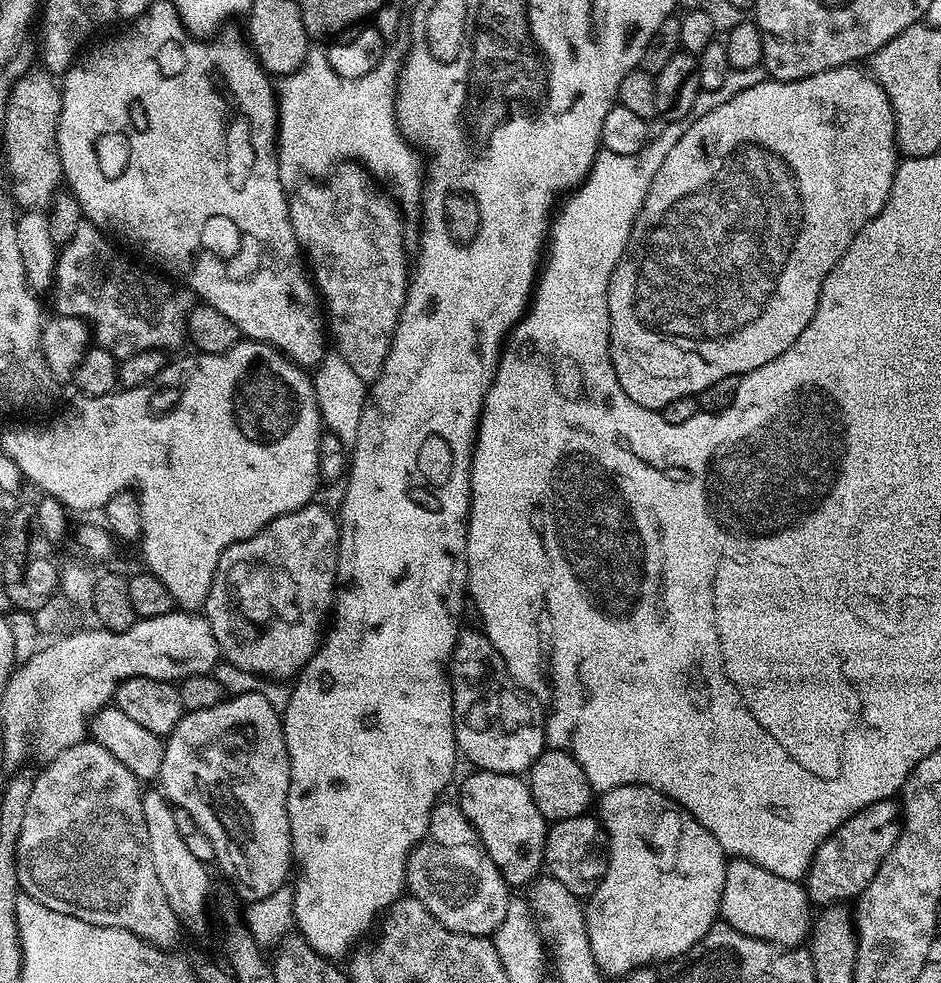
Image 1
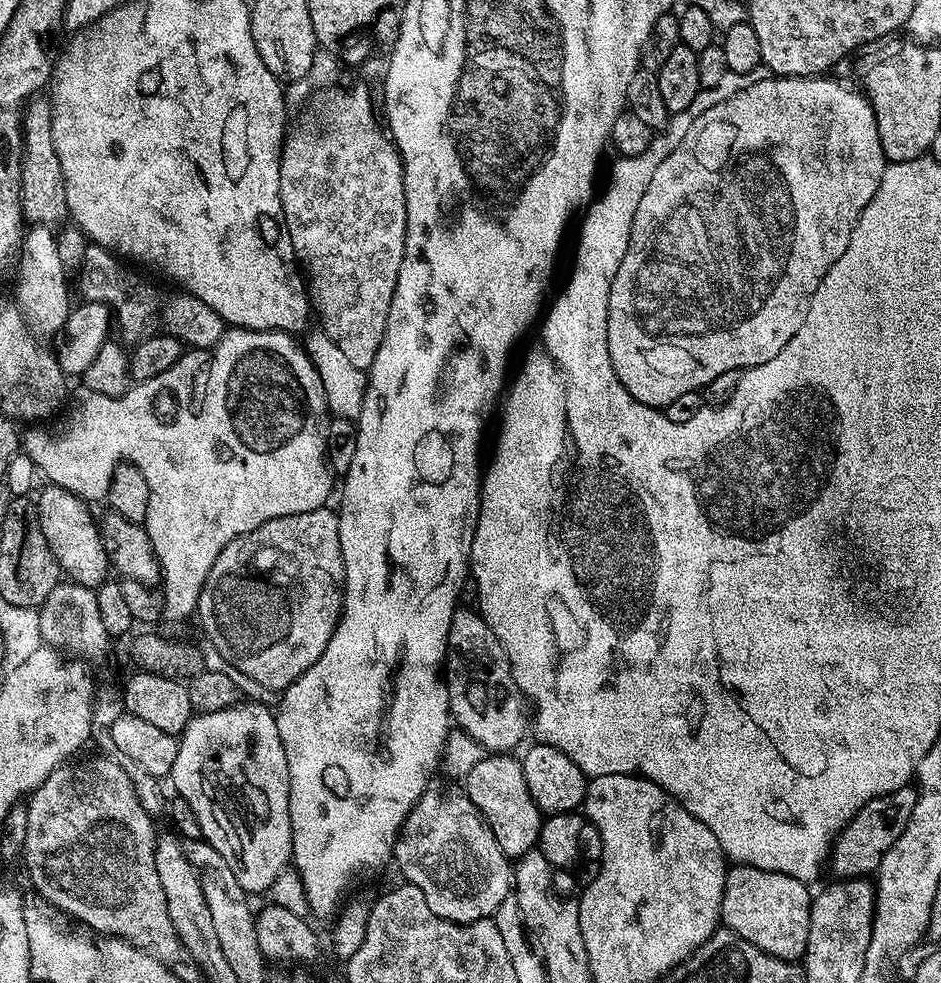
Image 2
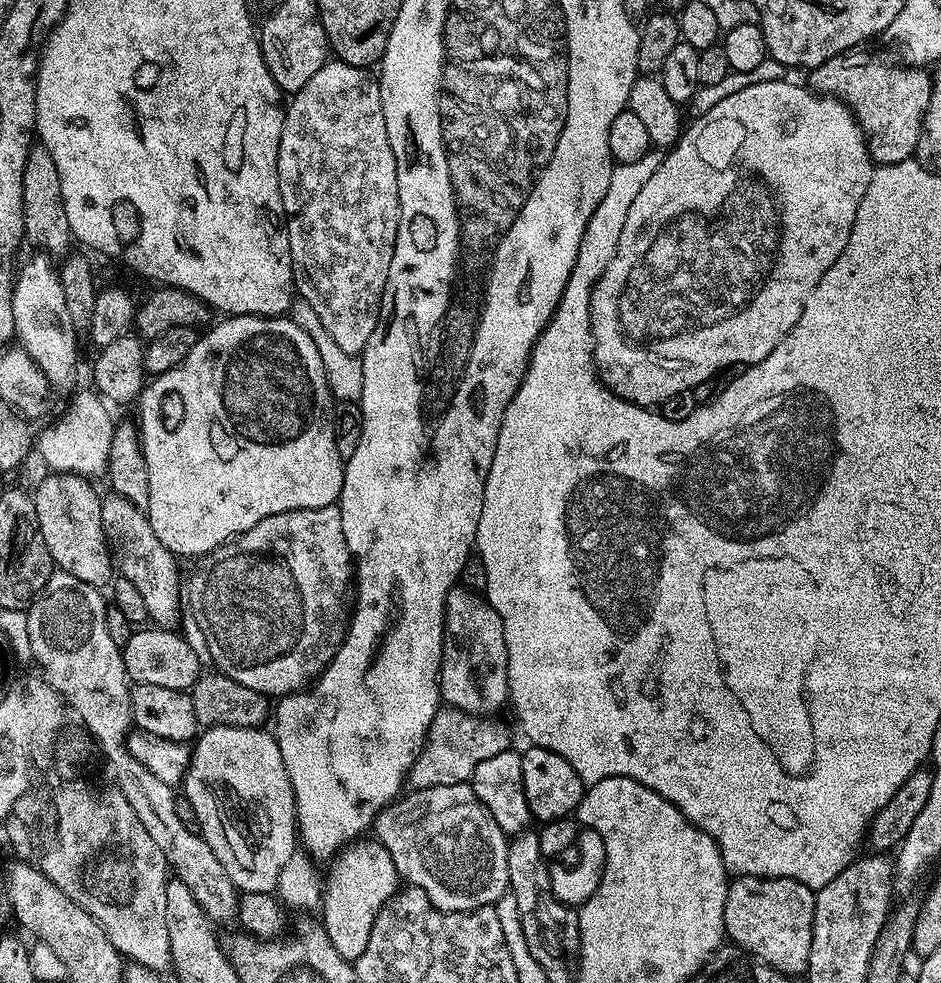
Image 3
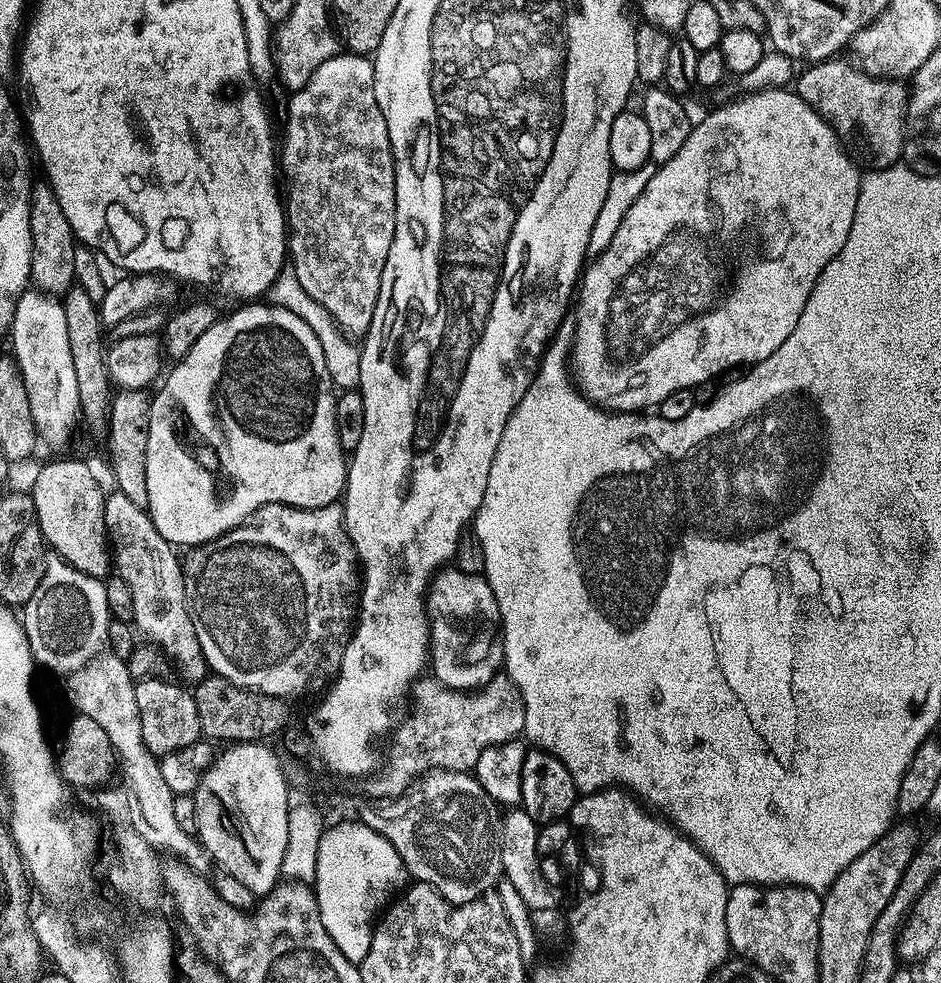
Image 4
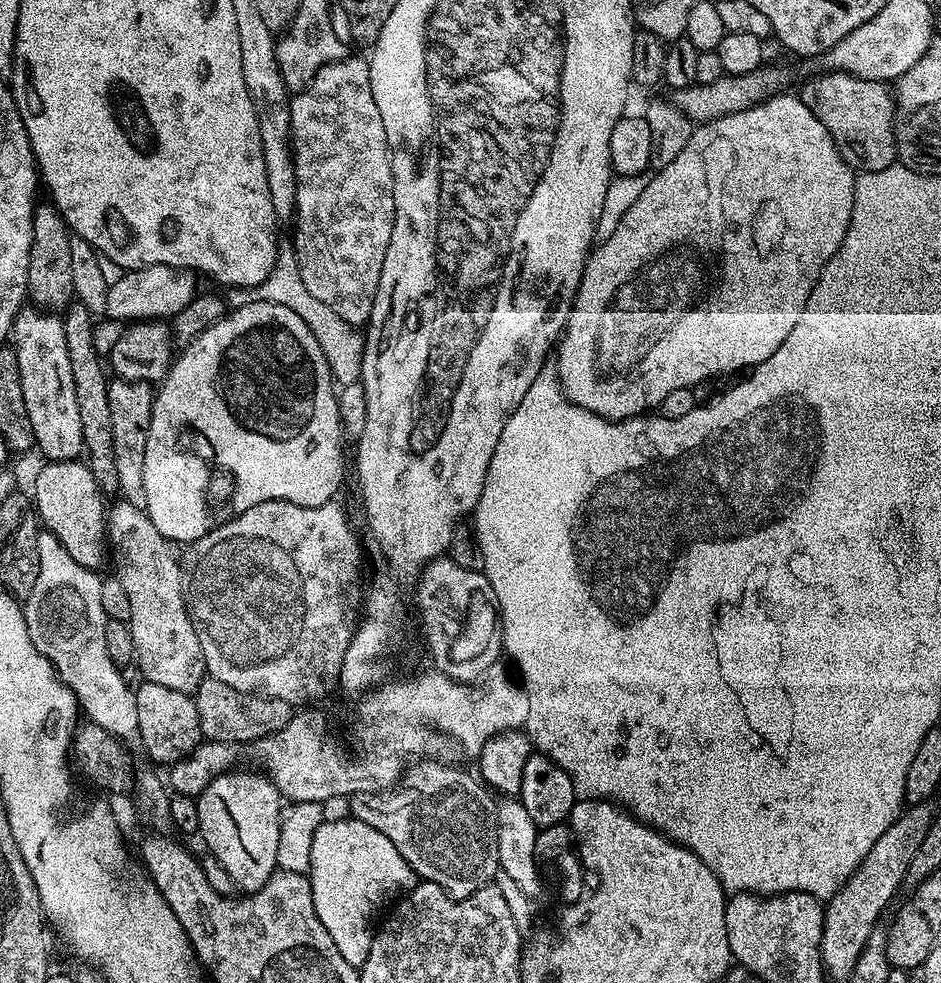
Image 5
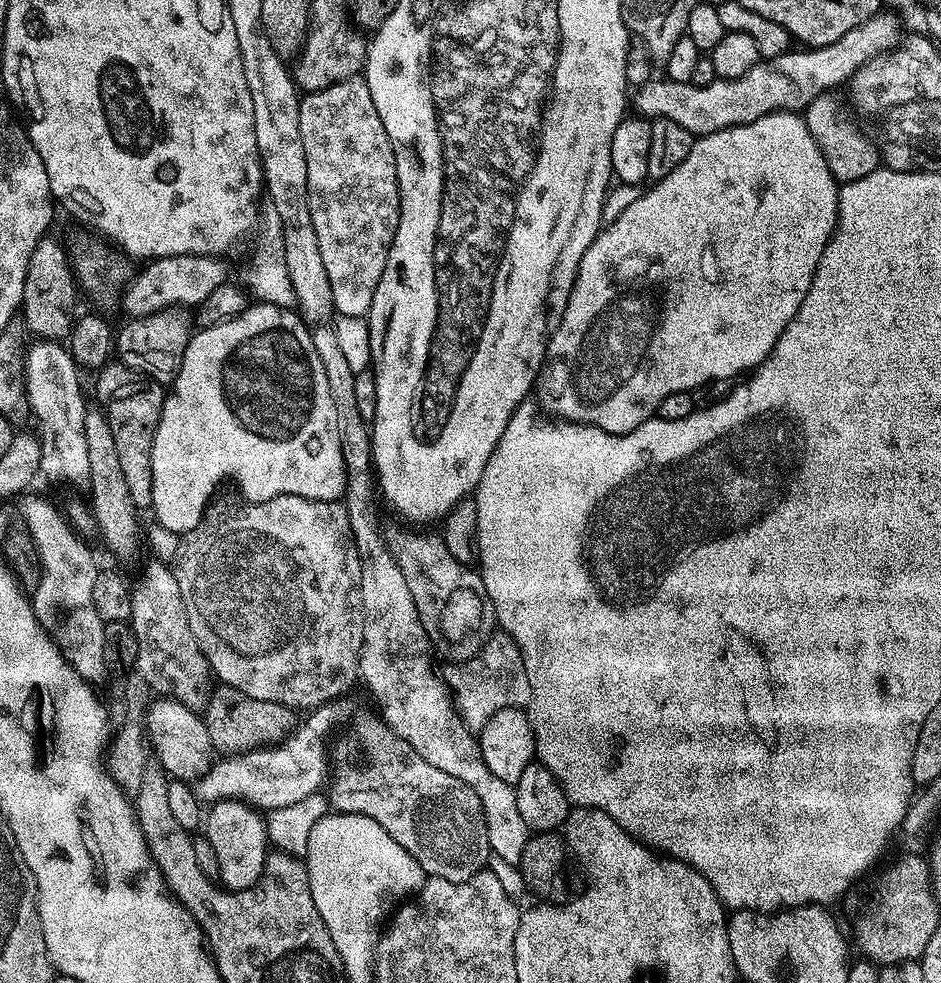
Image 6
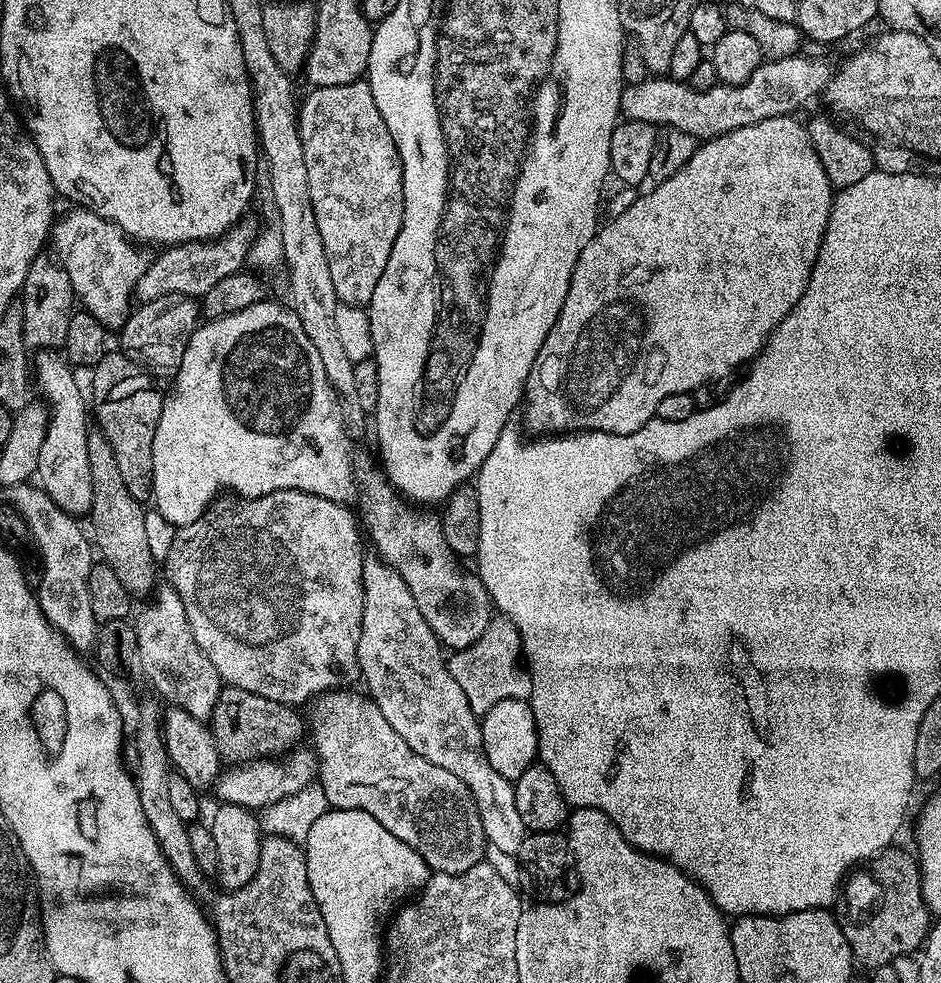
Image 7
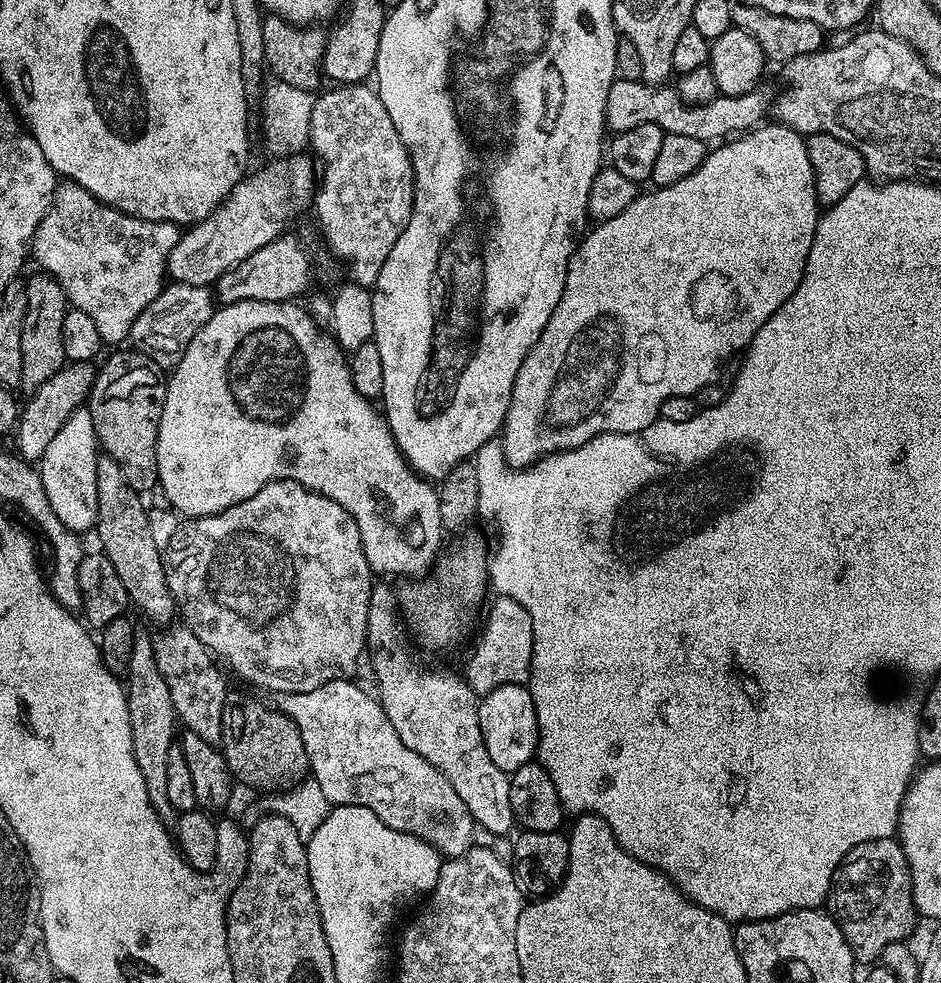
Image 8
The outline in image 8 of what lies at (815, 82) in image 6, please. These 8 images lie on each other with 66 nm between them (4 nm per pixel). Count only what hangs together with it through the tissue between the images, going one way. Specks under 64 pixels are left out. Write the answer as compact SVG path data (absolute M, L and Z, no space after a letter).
M618 78L610 86L610 94L606 98L604 123L607 131L612 134L634 130L634 126L653 124L665 134L687 134L689 138L698 138L705 142L720 142L733 134L743 134L757 127L765 119L764 111L767 108L769 111L770 96L768 100L760 86L741 96L718 94L705 104L688 104L679 96L675 87L653 86L645 84L641 79Z

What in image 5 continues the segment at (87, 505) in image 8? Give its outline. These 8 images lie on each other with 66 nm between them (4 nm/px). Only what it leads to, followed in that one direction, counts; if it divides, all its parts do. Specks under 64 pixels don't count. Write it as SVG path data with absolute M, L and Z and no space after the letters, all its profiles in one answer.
M25 306L16 315L14 347L18 358L18 370L22 378L22 398L26 402L26 414L30 414L30 426L35 447L45 461L75 461L85 451L82 438L82 422L78 410L78 398L74 398L74 374L70 374L70 354L66 350L64 321L59 315L36 306Z

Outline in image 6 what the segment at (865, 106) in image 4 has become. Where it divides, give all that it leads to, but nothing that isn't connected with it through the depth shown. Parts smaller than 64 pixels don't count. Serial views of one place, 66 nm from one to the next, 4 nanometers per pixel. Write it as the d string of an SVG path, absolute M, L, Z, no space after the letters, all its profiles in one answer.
M823 92L814 97L802 109L802 115L810 134L818 142L826 158L826 166L840 184L849 184L858 178L866 178L875 168L881 167L882 157L877 141L860 129L860 124L848 113L848 108L832 92Z

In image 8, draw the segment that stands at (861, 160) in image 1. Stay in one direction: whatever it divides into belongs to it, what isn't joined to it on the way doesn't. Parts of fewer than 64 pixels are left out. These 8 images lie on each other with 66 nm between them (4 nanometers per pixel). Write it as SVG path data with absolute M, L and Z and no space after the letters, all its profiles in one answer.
M769 122L761 123L753 129L737 135L735 138L729 139L719 146L713 147L711 151L709 151L707 158L702 162L702 166L698 166L698 170L694 170L694 174L682 178L682 182L674 182L665 188L651 190L652 192L646 193L645 196L644 193L637 195L636 200L630 202L630 206L626 206L626 210L622 210L622 214L614 214L614 218L599 221L599 223L595 225L596 229L594 229L592 233L589 231L587 235L577 243L576 252L570 258L568 269L566 270L566 286L562 290L562 298L558 298L558 306L554 306L554 314L550 314L550 322L546 322L546 330L542 330L542 334L538 338L536 345L530 350L530 354L526 354L526 358L522 362L522 370L518 370L518 378L514 380L514 390L512 391L510 406L508 407L508 413L504 419L502 429L504 460L513 469L530 468L533 464L543 460L545 456L554 456L558 452L573 452L575 448L580 448L586 442L593 440L595 436L601 436L602 434L630 434L631 432L646 430L646 426L653 424L659 417L660 407L662 406L662 402L666 402L666 398L674 398L675 396L693 397L696 391L702 389L702 386L709 384L710 376L708 376L708 372L718 371L720 368L720 360L726 359L727 356L732 356L735 352L737 352L737 354L743 353L745 349L747 349L748 343L754 338L754 334L758 334L758 330L762 325L791 298L794 294L794 290L798 290L798 286L804 277L804 267L808 261L810 246L814 242L816 222L822 215L822 205L820 199L816 197L814 166L810 166L807 139L788 127L787 124L779 122L768 123Z

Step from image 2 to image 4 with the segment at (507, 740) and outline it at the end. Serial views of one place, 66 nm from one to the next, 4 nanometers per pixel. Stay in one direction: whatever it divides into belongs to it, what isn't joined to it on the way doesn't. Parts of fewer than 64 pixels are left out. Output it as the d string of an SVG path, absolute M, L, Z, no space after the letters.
M455 566L437 571L426 597L430 621L430 672L451 689L479 690L501 671L504 649L497 646L501 631L500 611L483 575L467 576Z

